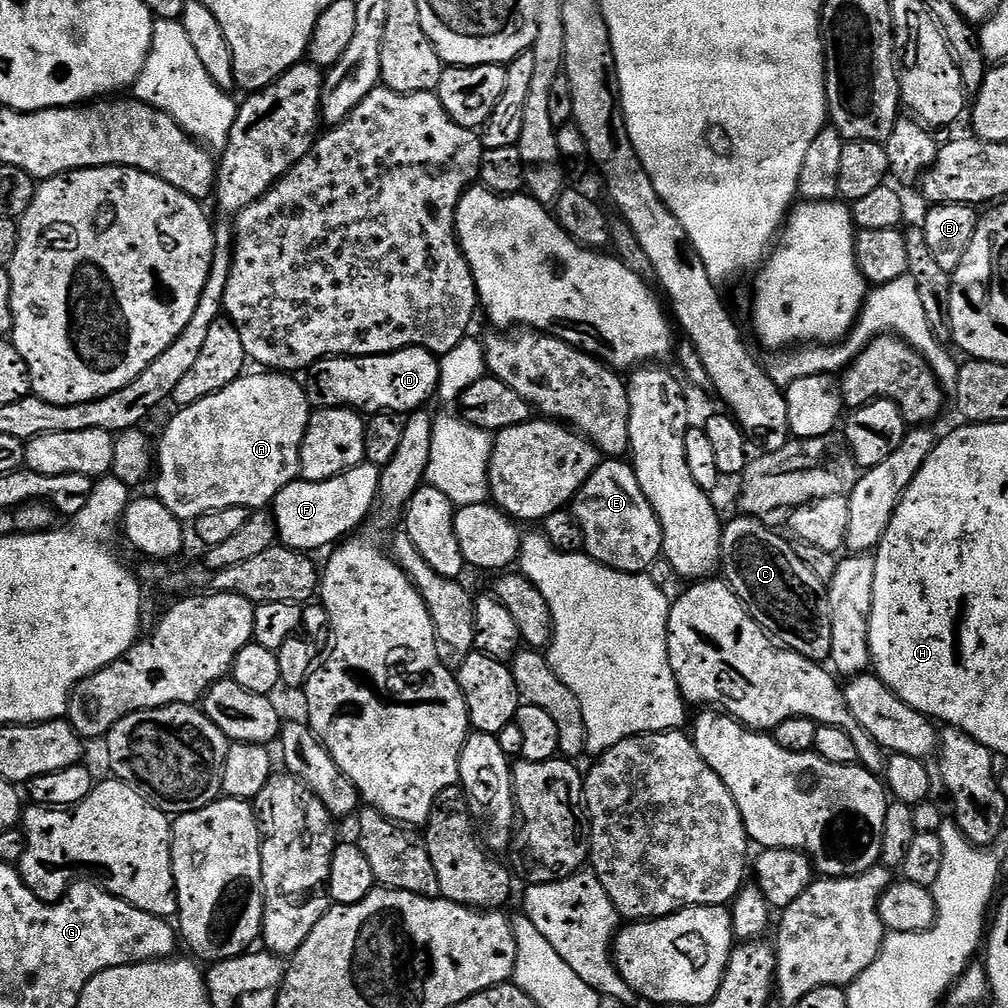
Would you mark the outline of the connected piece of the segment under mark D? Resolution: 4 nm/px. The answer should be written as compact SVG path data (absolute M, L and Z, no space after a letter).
M403 348L381 356L327 356L307 369L306 391L308 402L317 408L350 408L361 414L399 412L411 414L423 409L431 396L437 395L440 386L440 361L424 348Z

